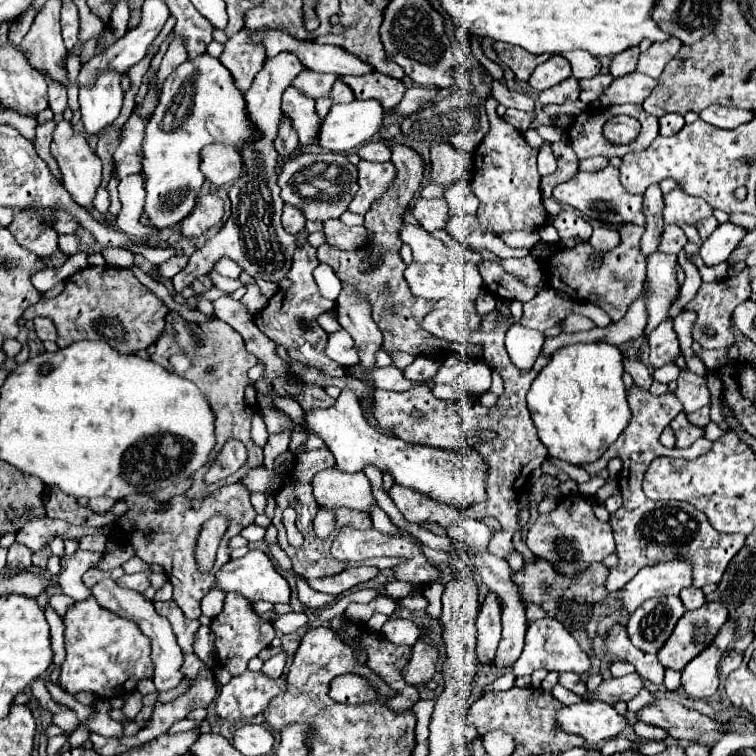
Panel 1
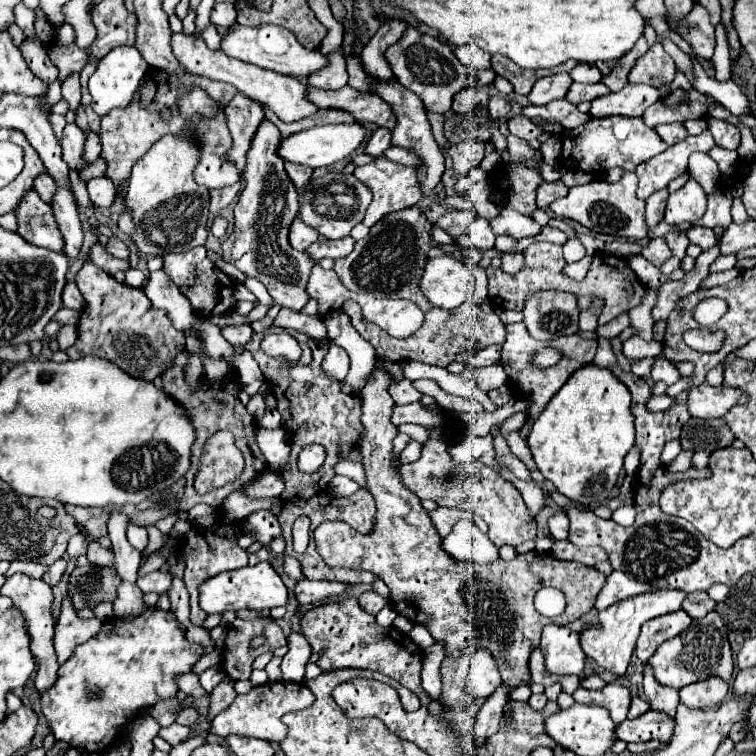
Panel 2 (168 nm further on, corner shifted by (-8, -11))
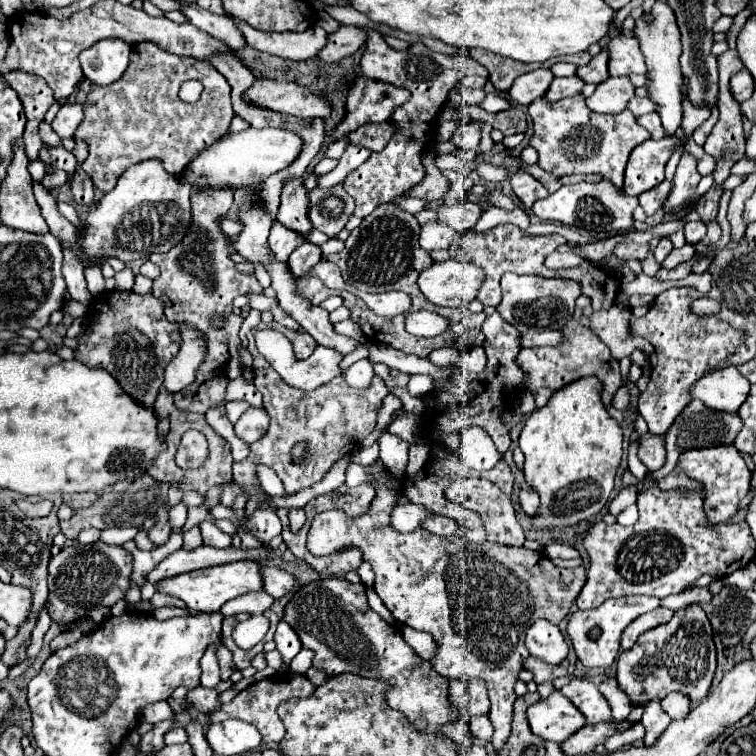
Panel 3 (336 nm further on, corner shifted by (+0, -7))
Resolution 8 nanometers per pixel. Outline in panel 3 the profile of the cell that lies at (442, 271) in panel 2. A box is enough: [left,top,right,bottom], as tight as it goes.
[417,259,483,307]

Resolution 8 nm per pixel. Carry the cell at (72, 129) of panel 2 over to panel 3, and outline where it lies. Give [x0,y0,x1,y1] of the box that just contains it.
[51,103,83,139]

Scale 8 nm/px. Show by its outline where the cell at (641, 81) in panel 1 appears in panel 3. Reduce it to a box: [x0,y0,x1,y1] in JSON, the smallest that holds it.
[587,77,635,113]

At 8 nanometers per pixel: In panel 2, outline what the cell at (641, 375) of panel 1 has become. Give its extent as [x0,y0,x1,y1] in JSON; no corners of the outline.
[594,337,617,368]

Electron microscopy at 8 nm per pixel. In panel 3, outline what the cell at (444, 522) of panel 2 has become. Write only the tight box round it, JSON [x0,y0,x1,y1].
[391,503,435,531]

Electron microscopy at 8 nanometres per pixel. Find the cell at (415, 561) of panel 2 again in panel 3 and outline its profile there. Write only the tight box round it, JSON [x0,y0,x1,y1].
[307,471,587,751]

